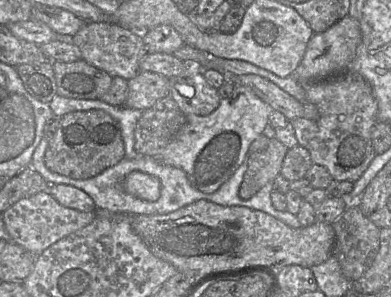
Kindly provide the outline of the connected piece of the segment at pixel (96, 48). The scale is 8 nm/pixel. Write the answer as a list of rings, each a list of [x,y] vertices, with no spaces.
[[[85,21],[70,40],[79,48],[81,59],[106,71],[112,77],[122,77],[126,80],[140,72],[139,62],[147,53],[142,32],[129,30],[112,21]]]

